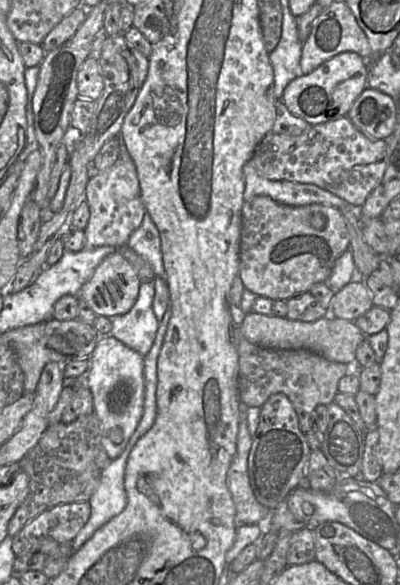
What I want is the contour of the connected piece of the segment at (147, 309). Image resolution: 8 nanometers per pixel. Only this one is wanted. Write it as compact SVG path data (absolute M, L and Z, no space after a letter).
M142 282L134 306L129 312L111 319L110 335L143 357L150 351L159 321L153 311L154 282Z

